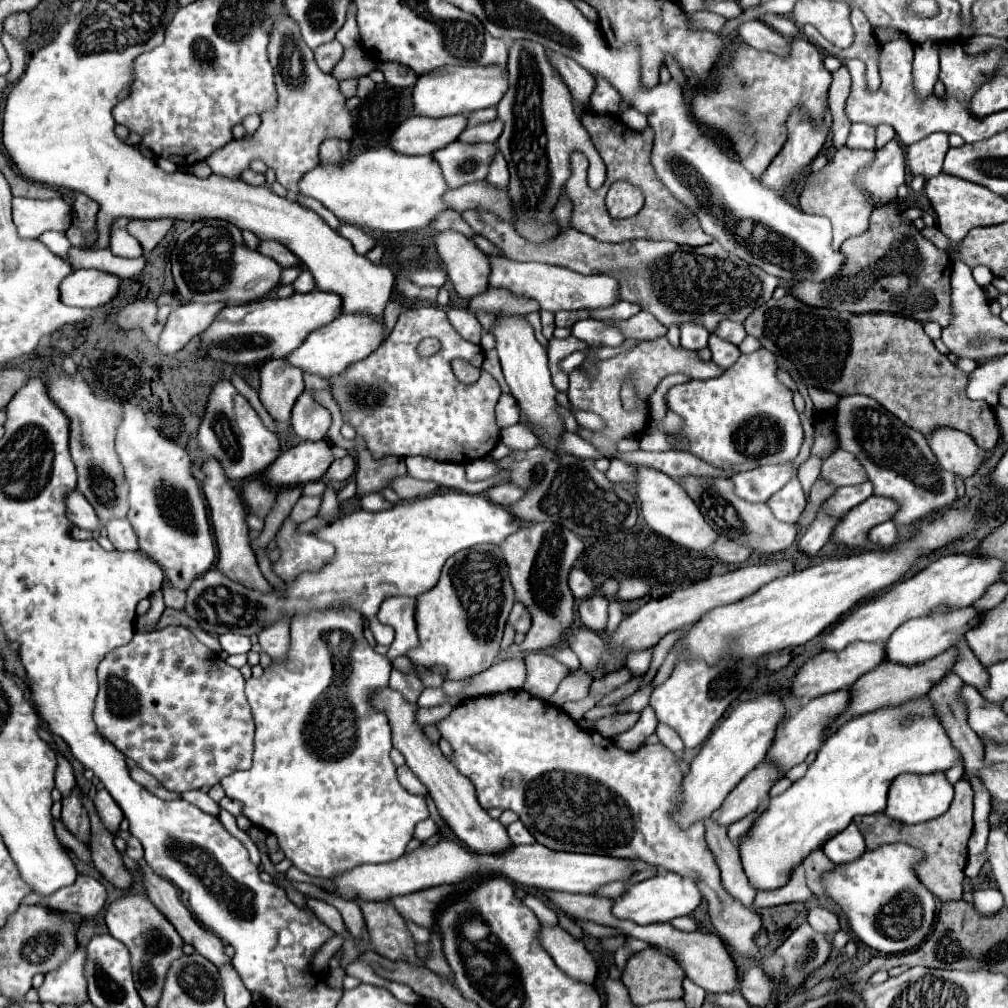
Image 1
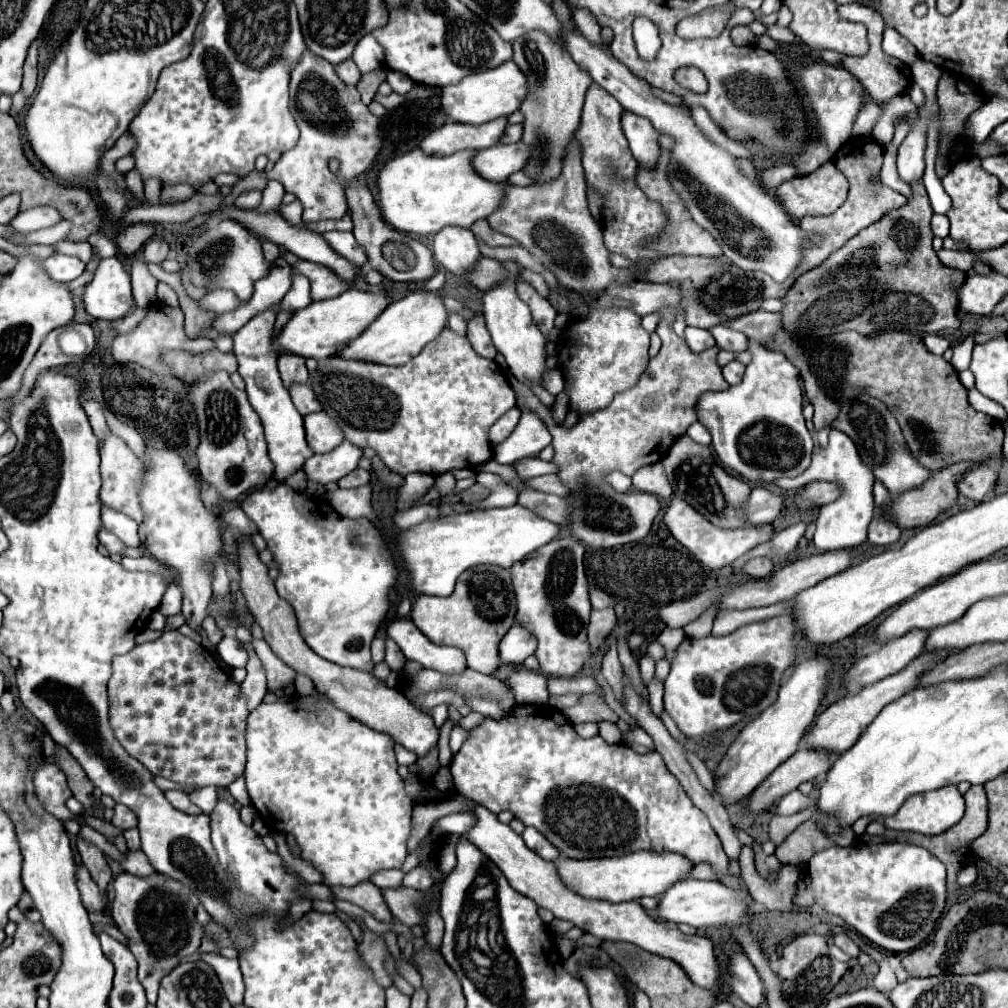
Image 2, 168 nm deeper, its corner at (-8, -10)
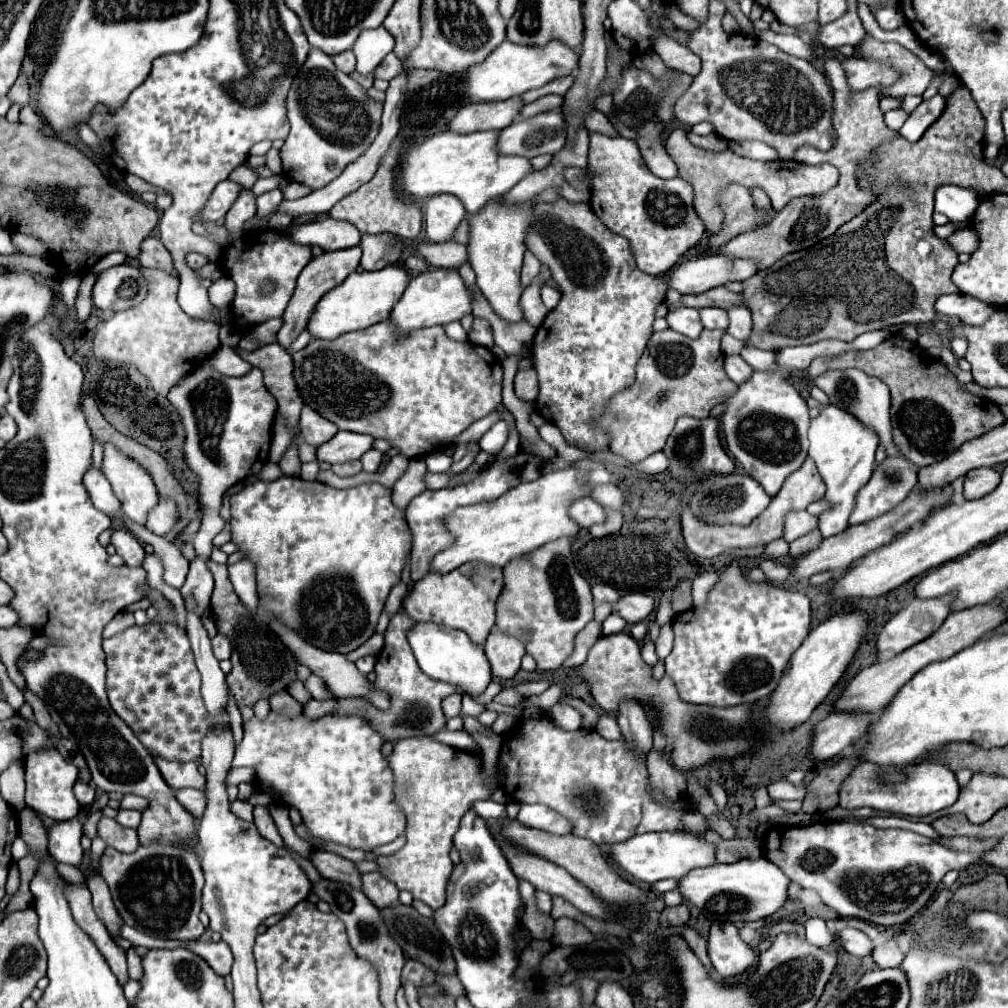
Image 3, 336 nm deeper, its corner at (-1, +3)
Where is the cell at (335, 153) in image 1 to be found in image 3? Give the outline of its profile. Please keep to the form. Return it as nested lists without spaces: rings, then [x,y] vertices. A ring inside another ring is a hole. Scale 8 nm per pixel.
[[[378,233],[378,235],[362,235],[362,267],[366,271],[378,271],[388,265],[398,263],[404,249],[408,247],[404,239],[398,239],[392,233]]]

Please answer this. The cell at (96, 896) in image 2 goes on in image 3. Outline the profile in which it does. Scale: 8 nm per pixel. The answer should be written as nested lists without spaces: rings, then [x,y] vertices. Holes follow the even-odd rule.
[[[78,819],[60,821],[48,829],[48,847],[50,855],[58,863],[78,867],[84,857],[84,849],[80,847],[82,837],[82,823]]]

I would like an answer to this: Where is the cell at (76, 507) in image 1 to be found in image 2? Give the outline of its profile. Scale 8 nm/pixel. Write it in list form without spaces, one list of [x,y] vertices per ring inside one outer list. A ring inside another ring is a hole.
[[[101,530],[101,532],[99,532],[99,540],[101,540],[101,544],[103,544],[111,554],[119,554],[119,556],[123,556],[123,550],[127,548],[117,536],[113,536],[113,534],[107,532],[107,530]]]

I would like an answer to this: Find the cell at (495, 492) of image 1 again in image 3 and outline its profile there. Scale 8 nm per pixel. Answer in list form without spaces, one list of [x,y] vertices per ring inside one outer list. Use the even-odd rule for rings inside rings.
[[[582,497],[582,499],[572,501],[568,507],[568,513],[580,527],[590,527],[594,523],[604,521],[604,507],[596,501],[592,501],[590,497]]]

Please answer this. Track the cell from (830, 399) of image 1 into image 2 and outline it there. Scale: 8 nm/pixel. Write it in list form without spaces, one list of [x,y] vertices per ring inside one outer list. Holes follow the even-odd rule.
[[[831,428],[829,432],[829,444],[825,448],[819,446],[817,452],[813,452],[813,462],[811,466],[803,472],[803,474],[795,478],[780,478],[775,484],[785,491],[796,491],[807,484],[814,481],[833,482],[841,488],[841,496],[819,508],[815,526],[815,546],[823,552],[829,550],[839,550],[839,548],[853,548],[859,546],[867,540],[867,526],[873,520],[873,510],[875,510],[875,502],[873,502],[873,472],[869,470],[869,466],[861,464],[861,456],[857,454],[857,446],[853,444],[853,440],[847,434],[841,434],[841,430]]]

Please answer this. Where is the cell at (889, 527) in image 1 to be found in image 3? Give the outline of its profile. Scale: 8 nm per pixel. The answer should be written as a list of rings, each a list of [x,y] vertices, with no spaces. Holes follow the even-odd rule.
[[[886,457],[872,473],[870,481],[858,491],[856,497],[856,507],[854,513],[850,515],[850,525],[858,525],[858,523],[866,523],[872,521],[888,511],[892,511],[900,501],[904,501],[908,497],[908,493],[914,489],[916,485],[916,475],[918,475],[918,467],[914,467],[910,461],[906,461],[904,457]]]

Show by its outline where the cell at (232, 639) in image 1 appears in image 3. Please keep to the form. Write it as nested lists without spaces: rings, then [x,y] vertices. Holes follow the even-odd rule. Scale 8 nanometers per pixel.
[[[218,633],[214,639],[212,639],[212,651],[214,651],[214,657],[218,661],[222,659],[230,659],[230,653],[232,653],[232,647],[230,647],[230,641],[226,635]]]

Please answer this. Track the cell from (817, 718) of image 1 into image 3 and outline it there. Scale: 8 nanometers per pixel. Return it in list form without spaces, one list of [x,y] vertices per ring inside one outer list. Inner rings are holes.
[[[996,601],[988,603],[988,605],[976,605],[970,609],[950,613],[946,617],[946,621],[942,623],[942,627],[936,633],[932,633],[928,639],[912,645],[910,649],[902,651],[900,655],[896,655],[888,661],[878,661],[878,663],[862,669],[844,687],[840,699],[834,701],[834,705],[832,705],[834,711],[840,711],[840,713],[876,713],[876,711],[880,711],[884,705],[890,703],[890,699],[896,695],[896,691],[906,681],[910,681],[920,669],[924,669],[930,663],[944,661],[944,659],[952,657],[954,653],[962,651],[964,647],[970,647],[970,643],[976,643],[980,637],[990,633],[990,629],[994,629],[994,625],[998,625],[998,621],[1002,621],[1002,617],[1006,617],[1006,609],[1002,609],[1002,605],[998,605]]]

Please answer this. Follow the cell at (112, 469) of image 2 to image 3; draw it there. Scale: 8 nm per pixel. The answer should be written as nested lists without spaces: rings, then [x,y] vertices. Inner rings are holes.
[[[104,443],[104,459],[100,471],[110,481],[114,495],[122,503],[122,511],[128,519],[142,523],[146,513],[158,501],[156,485],[146,469],[116,449],[112,443]]]

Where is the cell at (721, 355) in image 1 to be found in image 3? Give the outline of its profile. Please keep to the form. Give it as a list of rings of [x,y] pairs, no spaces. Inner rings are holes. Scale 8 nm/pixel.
[[[728,355],[724,359],[724,369],[734,383],[746,381],[746,377],[750,377],[750,373],[752,373],[750,365],[746,365],[746,361],[742,361],[740,355]]]

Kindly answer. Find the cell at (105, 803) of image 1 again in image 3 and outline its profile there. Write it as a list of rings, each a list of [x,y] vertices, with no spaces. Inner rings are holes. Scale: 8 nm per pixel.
[[[124,795],[120,799],[120,809],[138,809],[142,811],[146,807],[146,799],[138,797],[138,795]]]

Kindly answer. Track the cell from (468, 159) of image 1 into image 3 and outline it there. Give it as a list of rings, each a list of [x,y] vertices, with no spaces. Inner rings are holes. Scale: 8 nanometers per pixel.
[[[546,111],[532,119],[512,123],[498,135],[498,151],[502,155],[536,157],[558,153],[566,145],[566,121],[560,111]]]

